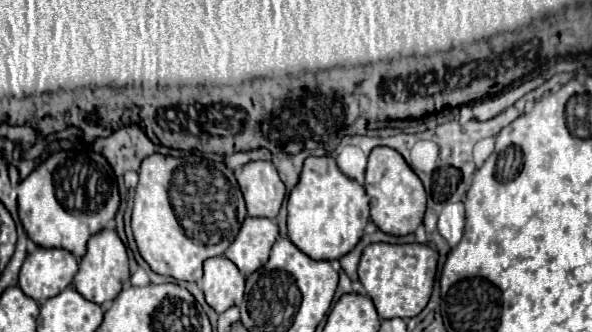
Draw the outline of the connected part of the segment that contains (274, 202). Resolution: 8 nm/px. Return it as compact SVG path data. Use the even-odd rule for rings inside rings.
M249 162L237 174L239 188L247 202L247 214L251 218L277 218L285 200L285 184L281 182L271 162Z

